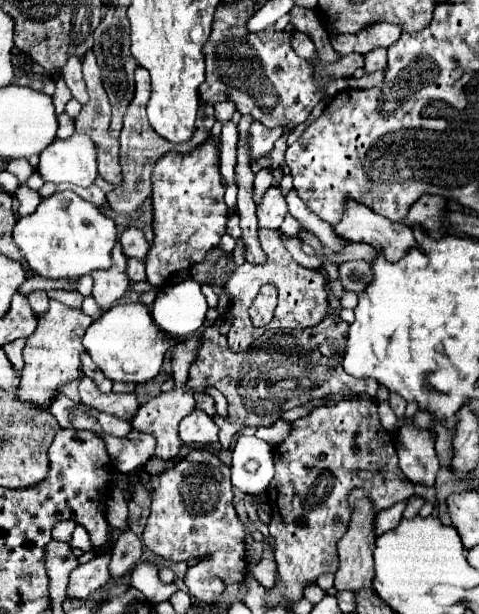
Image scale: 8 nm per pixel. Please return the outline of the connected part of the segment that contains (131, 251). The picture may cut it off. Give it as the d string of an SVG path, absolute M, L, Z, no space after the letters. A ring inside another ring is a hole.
M126 227L122 231L122 235L120 235L118 241L120 241L120 245L122 245L122 249L124 249L124 253L128 257L140 257L140 259L144 259L146 253L148 253L148 249L150 249L150 245L148 245L142 229L138 229L138 227Z

